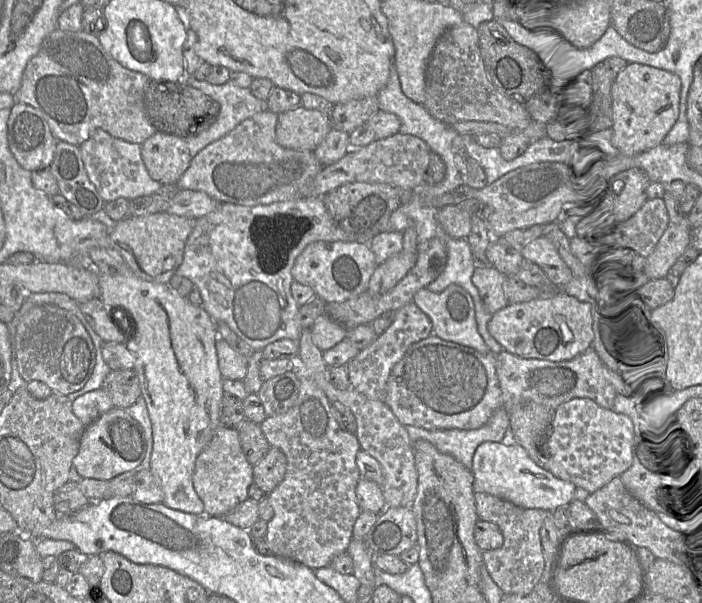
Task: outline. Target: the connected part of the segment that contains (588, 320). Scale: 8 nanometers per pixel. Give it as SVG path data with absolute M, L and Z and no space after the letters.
M558 292L548 298L508 304L492 315L487 329L490 335L510 354L525 359L566 361L598 346L599 307L577 296Z

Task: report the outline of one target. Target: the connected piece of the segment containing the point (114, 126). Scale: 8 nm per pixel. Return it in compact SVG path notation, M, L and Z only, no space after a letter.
M57 28L46 37L38 53L27 63L20 87L13 96L15 101L26 103L37 109L58 140L79 146L96 129L101 128L113 137L142 144L157 132L148 120L143 104L144 89L150 80L147 75L130 70L111 57L97 36L83 29L65 31Z

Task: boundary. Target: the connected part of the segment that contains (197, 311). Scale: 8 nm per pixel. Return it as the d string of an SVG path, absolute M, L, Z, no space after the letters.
M130 268L120 275L98 274L99 299L127 318L125 323L128 324L126 329L130 337L125 345L135 357L133 370L138 376L141 396L146 402L152 424L150 471L164 492L163 503L175 510L200 515L204 512L204 504L193 486L195 462L221 426L220 406L224 395L215 345L216 323L202 307L192 305L188 298L181 297L169 284L140 279Z

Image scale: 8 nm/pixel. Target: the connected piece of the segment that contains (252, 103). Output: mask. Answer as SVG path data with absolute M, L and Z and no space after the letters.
M184 74L181 79L211 96L220 104L218 117L208 129L196 136L184 138L191 157L208 144L228 134L243 120L266 108L266 101L254 96L250 88L237 86L230 80L216 85L207 80L198 80L194 75L189 74Z

